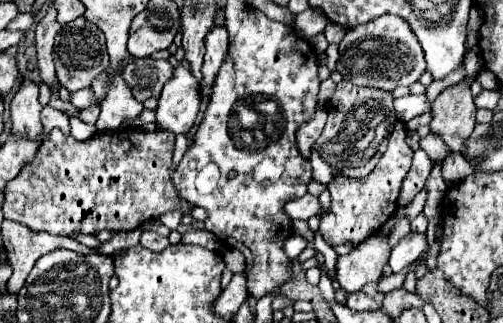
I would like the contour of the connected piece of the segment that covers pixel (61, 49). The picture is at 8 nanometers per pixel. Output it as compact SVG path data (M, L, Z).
M83 16L75 18L73 22L65 24L65 26L59 30L59 34L55 36L53 56L55 56L57 76L59 76L61 84L63 84L69 92L89 88L91 82L95 80L95 76L101 74L101 72L109 66L107 50L105 50L105 46L103 46L103 32L99 30L99 26L95 26L93 22L87 22Z

